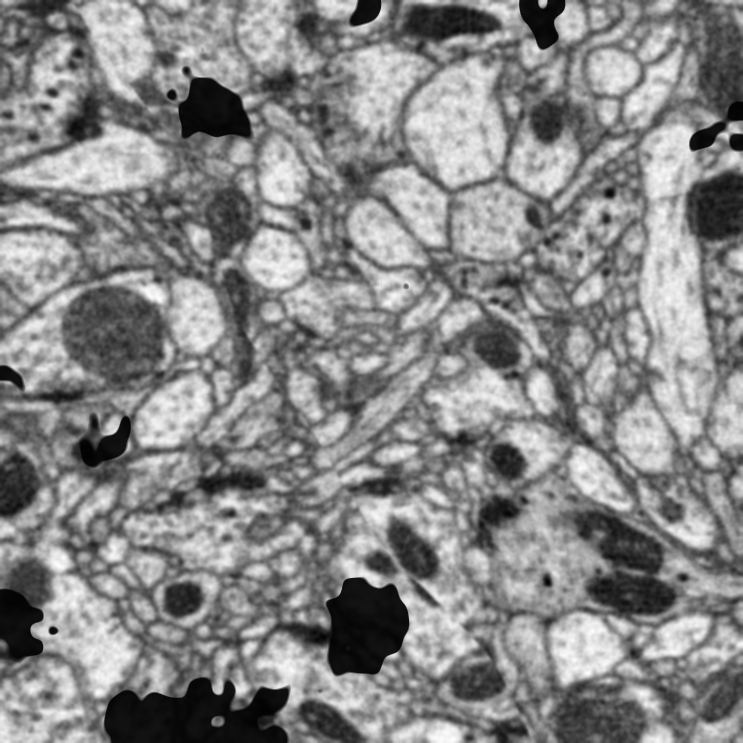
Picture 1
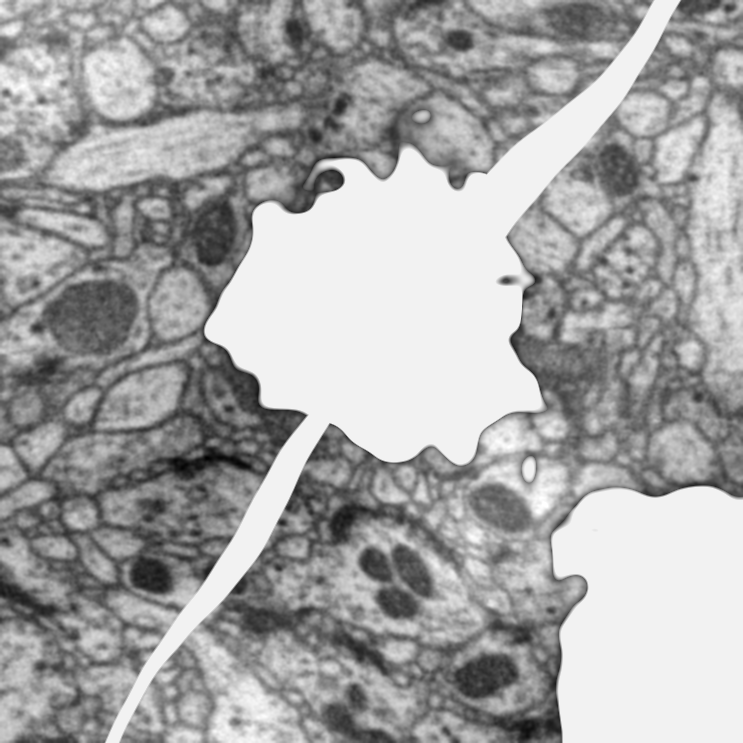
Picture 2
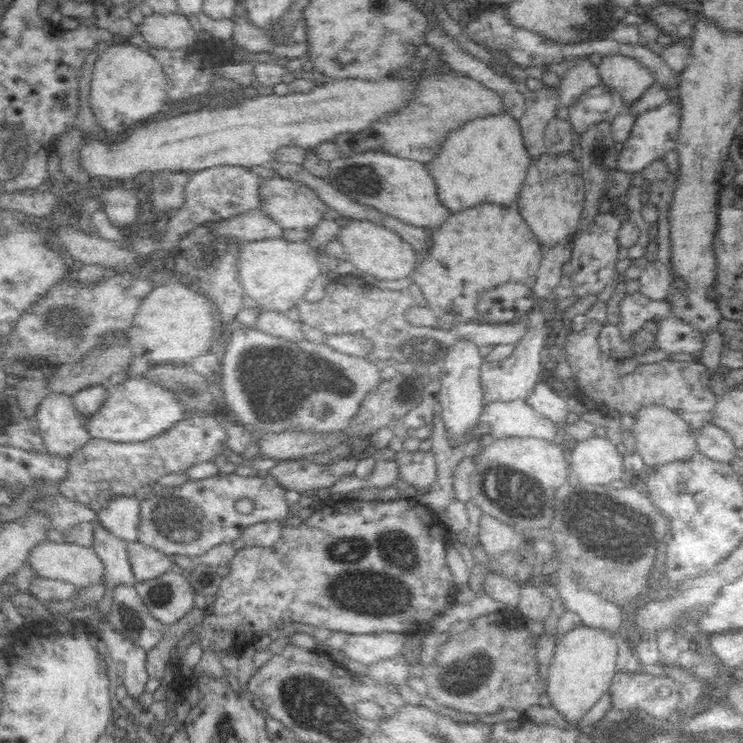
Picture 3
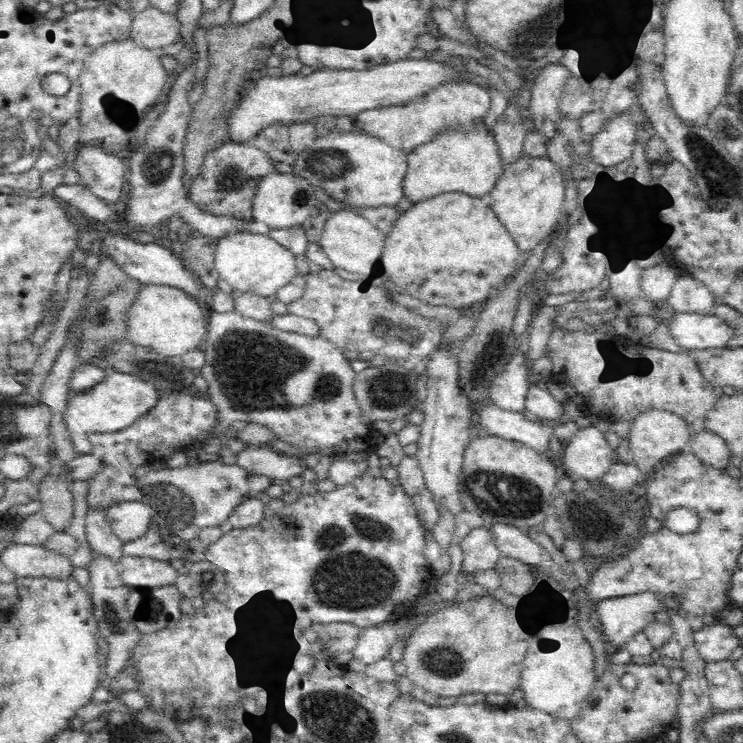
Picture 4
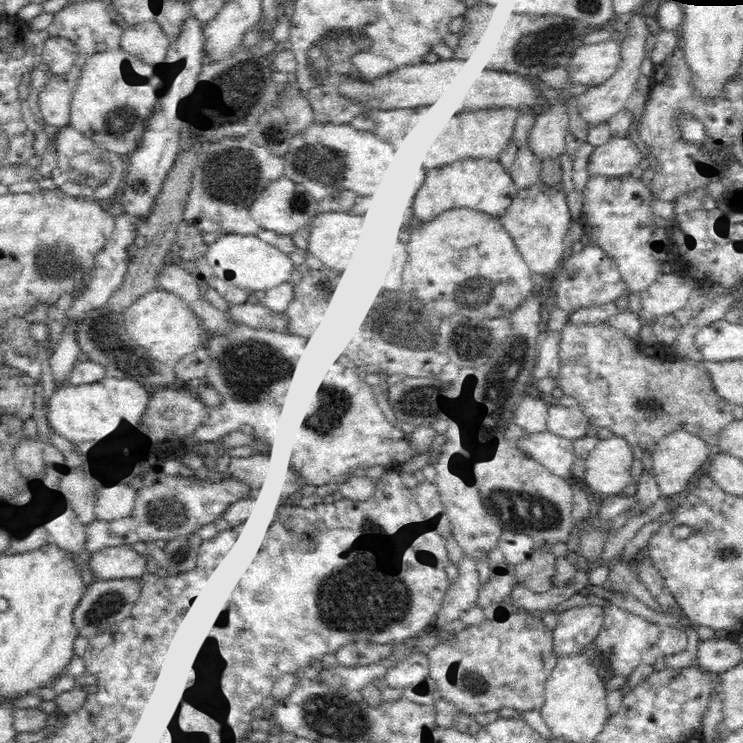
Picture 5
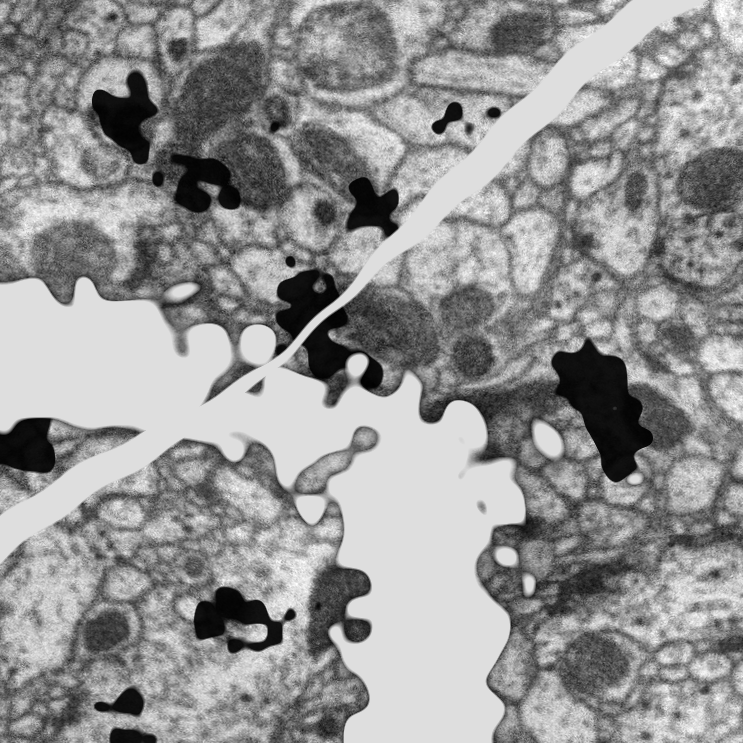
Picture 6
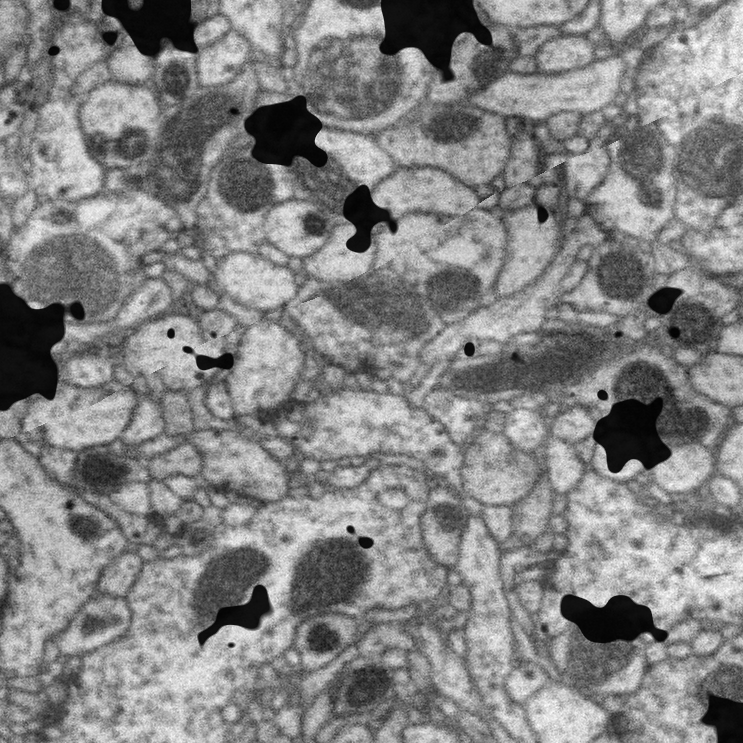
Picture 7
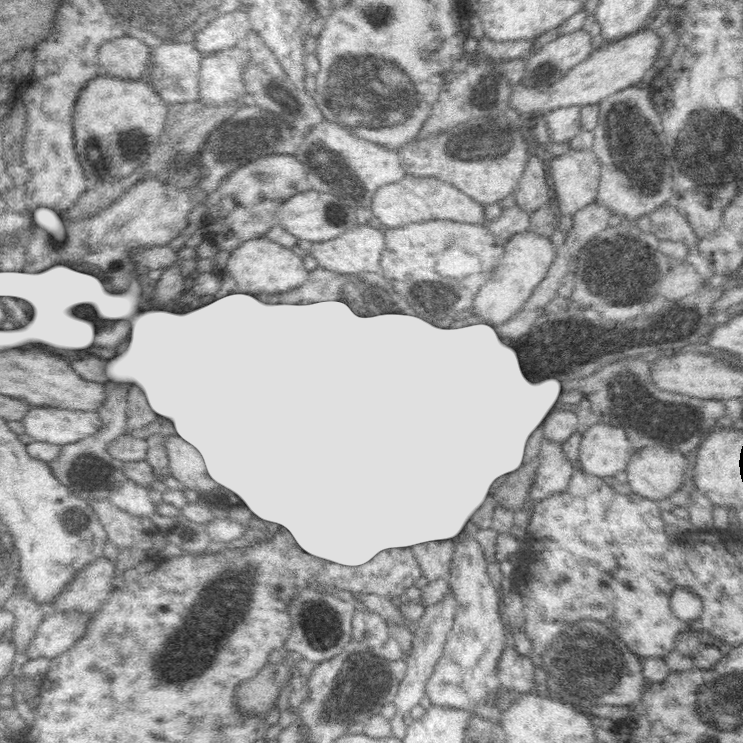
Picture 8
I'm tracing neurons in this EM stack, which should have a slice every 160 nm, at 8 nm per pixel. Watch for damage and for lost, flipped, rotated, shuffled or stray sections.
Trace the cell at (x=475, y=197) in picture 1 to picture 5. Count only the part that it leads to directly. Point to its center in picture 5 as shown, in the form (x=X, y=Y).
(x=462, y=264)

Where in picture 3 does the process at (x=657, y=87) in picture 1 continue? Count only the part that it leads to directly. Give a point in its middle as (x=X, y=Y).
(x=655, y=133)

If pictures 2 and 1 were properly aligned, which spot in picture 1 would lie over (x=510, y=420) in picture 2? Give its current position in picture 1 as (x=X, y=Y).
(x=510, y=392)

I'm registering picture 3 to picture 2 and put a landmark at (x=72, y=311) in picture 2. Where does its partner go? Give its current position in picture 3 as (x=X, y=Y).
(x=46, y=324)

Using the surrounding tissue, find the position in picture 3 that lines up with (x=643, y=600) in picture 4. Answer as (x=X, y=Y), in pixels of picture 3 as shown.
(x=650, y=607)

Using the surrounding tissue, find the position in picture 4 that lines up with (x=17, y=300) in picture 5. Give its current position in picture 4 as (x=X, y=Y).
(x=19, y=298)

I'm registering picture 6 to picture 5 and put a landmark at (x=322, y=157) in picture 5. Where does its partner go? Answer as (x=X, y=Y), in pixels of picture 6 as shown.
(x=333, y=151)

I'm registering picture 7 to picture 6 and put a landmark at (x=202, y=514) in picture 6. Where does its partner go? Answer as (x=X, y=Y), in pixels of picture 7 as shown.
(x=214, y=495)

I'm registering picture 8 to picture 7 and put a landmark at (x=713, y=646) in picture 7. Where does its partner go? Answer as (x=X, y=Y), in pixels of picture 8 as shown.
(x=719, y=661)

